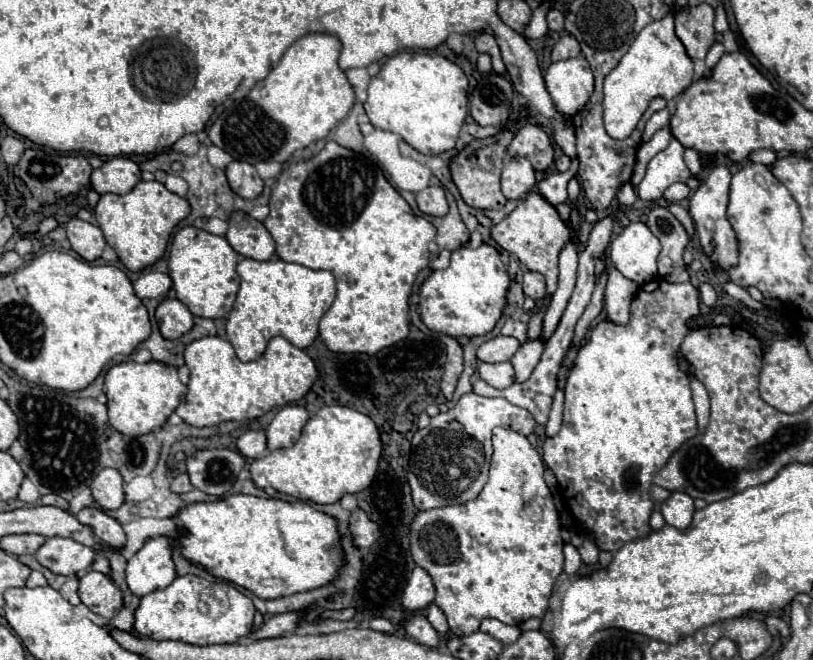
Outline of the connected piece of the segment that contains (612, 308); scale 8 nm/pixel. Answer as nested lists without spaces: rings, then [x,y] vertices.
[[[615,267],[609,269],[609,279],[605,285],[605,311],[607,317],[619,325],[629,321],[629,305],[635,297],[639,285],[623,277]]]

